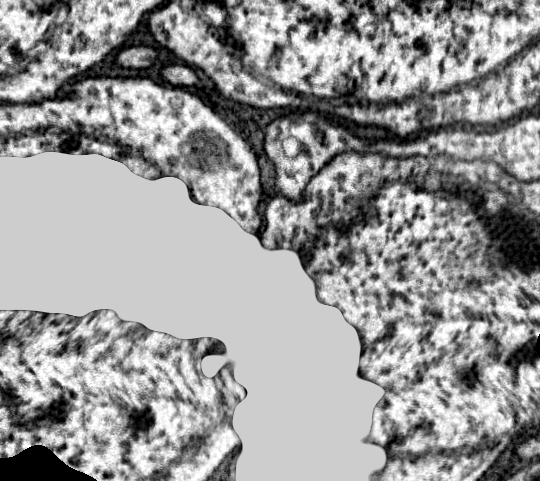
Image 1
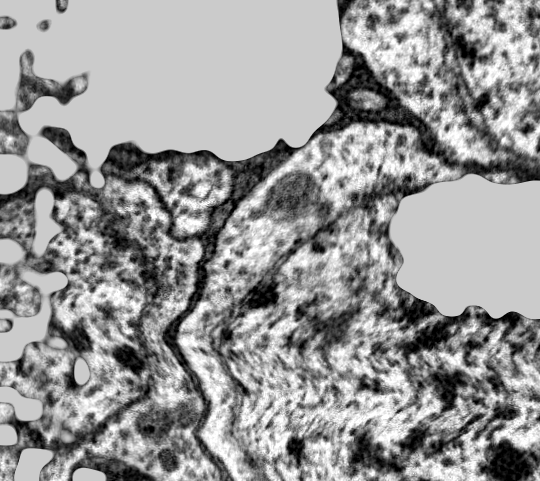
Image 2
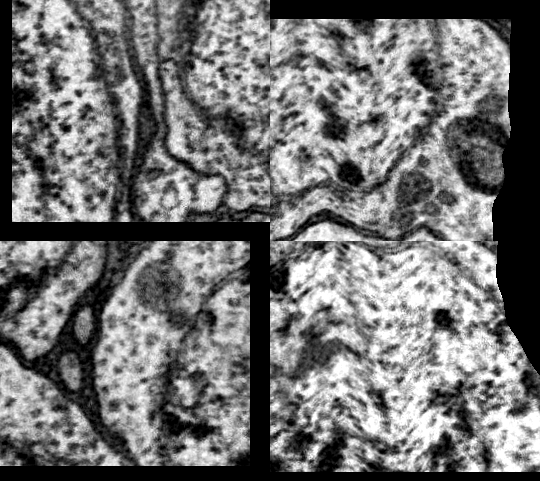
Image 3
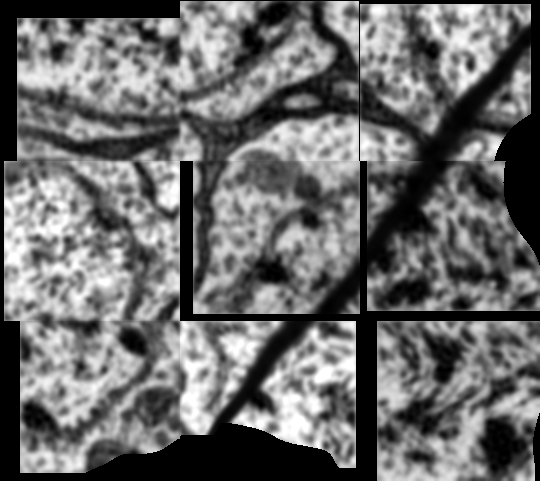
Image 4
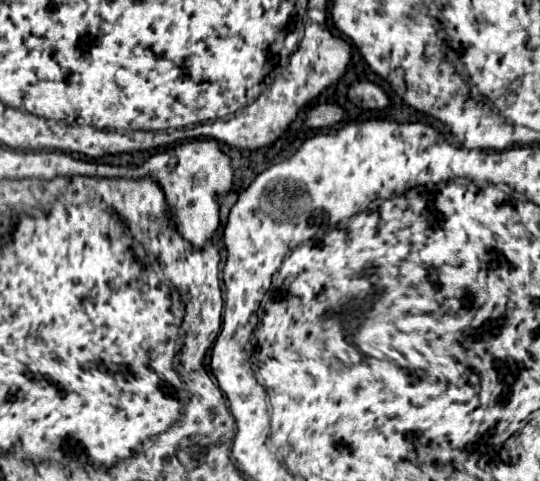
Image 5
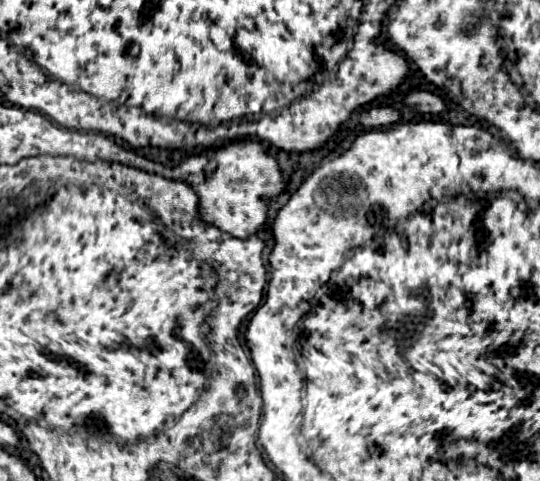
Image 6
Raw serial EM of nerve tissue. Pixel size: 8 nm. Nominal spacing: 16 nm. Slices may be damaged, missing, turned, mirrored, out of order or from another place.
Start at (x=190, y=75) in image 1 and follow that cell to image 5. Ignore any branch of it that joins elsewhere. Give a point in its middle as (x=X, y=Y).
(x=327, y=114)

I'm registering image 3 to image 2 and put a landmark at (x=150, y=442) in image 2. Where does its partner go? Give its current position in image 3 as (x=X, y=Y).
(x=430, y=182)

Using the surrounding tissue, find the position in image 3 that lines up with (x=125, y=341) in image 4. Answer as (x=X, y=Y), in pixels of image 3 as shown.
(x=351, y=165)

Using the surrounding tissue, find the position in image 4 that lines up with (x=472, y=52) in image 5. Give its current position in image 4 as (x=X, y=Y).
(x=443, y=54)

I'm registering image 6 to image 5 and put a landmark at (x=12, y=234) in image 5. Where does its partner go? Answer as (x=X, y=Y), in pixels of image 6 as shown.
(x=48, y=204)

